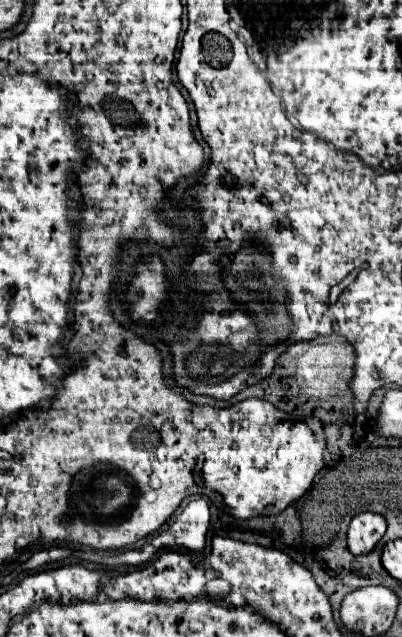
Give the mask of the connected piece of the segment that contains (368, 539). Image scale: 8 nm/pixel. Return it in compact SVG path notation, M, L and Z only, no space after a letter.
M361 512L357 514L347 532L347 544L351 554L367 554L375 548L375 544L383 538L385 534L385 520L379 514L373 512Z

